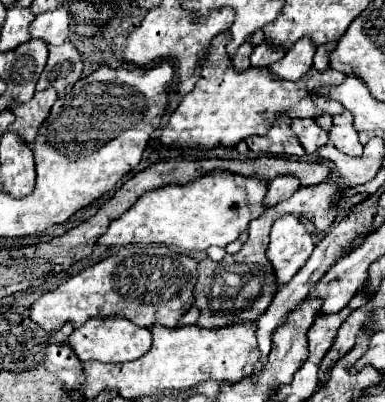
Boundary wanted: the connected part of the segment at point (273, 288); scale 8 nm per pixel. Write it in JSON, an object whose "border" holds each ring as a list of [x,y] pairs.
{"border":[[[281,201],[273,209],[265,209],[263,215],[259,215],[257,219],[249,223],[251,235],[243,243],[241,251],[233,255],[233,261],[237,265],[241,263],[243,271],[237,273],[233,271],[233,267],[221,267],[219,263],[213,263],[211,259],[199,261],[199,277],[193,291],[193,297],[195,297],[193,305],[201,311],[197,321],[199,327],[219,329],[219,327],[229,327],[233,323],[257,321],[267,311],[267,307],[271,305],[277,293],[277,279],[275,279],[271,261],[265,257],[265,251],[267,251],[267,241],[269,241],[269,231],[273,221],[285,213],[287,213],[287,201]]]}

